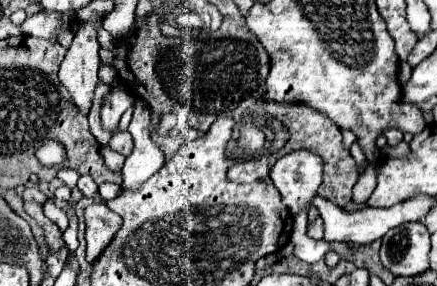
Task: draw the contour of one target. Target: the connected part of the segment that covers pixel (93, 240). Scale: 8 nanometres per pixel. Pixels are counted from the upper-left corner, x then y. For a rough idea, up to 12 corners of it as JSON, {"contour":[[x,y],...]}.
{"contour":[[106,203],[86,207],[86,259],[112,241],[122,217]]}

